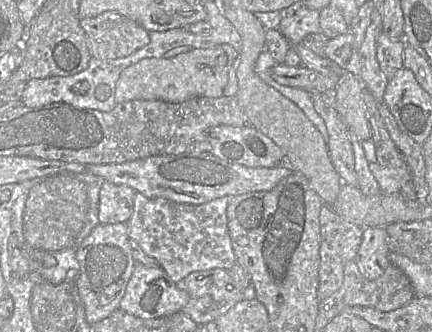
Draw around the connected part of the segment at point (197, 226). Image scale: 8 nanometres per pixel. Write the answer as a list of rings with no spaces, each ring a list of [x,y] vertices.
[[[136,192],[134,211],[127,221],[127,233],[146,254],[156,259],[161,268],[177,283],[194,271],[214,268],[228,270],[237,263],[233,251],[227,219],[227,208],[231,197],[223,196],[201,205],[176,203],[166,198],[148,198]]]

